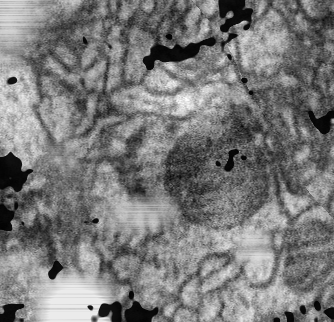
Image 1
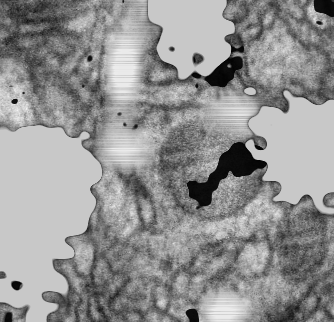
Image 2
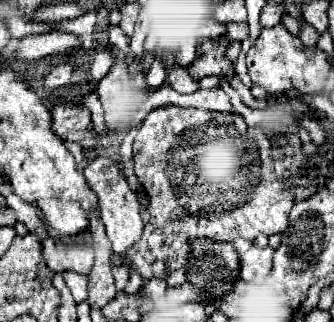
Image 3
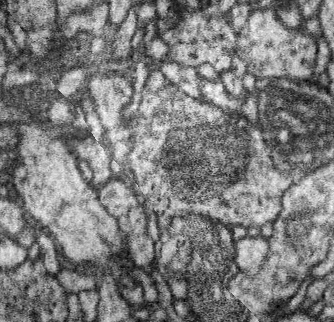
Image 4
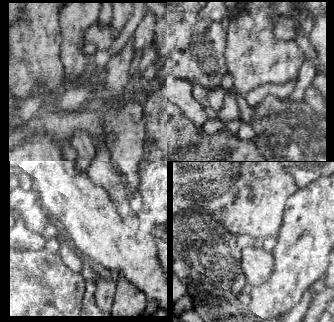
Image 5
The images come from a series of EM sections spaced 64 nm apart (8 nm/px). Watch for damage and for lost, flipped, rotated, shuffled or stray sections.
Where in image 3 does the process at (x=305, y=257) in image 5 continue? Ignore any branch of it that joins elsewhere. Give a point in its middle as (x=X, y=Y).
(x=310, y=246)

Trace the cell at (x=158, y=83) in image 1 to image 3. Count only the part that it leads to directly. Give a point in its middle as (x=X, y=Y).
(x=178, y=78)

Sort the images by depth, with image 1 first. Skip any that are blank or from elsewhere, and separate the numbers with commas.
1, 2, 3, 4, 5

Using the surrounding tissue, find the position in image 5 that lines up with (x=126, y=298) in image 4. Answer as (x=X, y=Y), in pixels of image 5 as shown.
(x=141, y=284)

